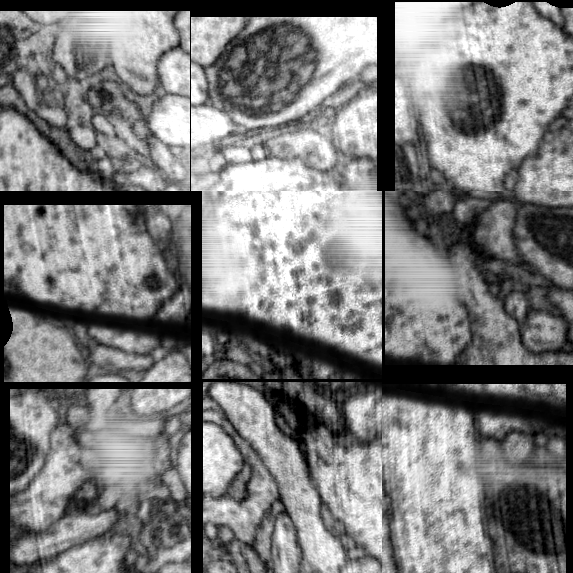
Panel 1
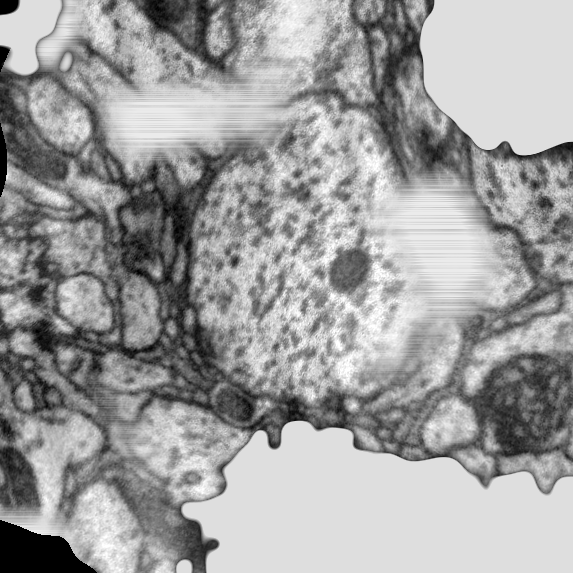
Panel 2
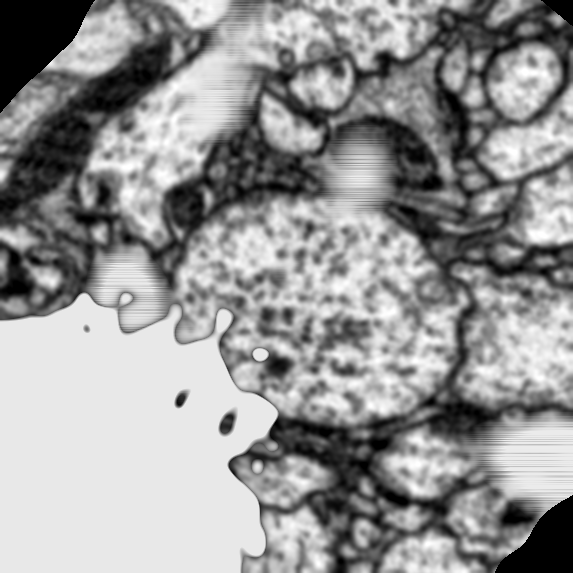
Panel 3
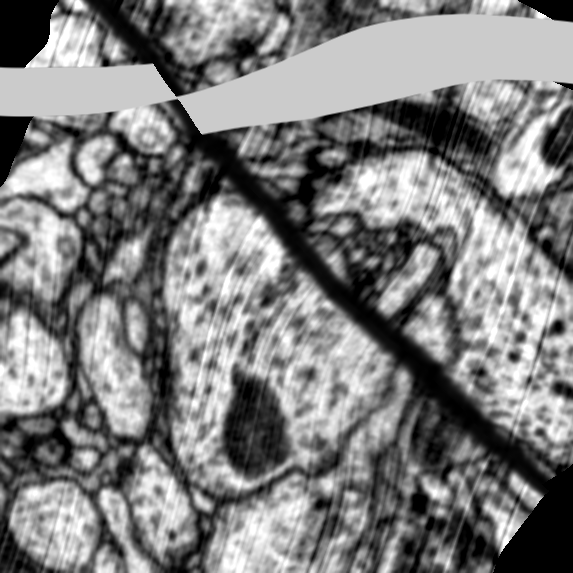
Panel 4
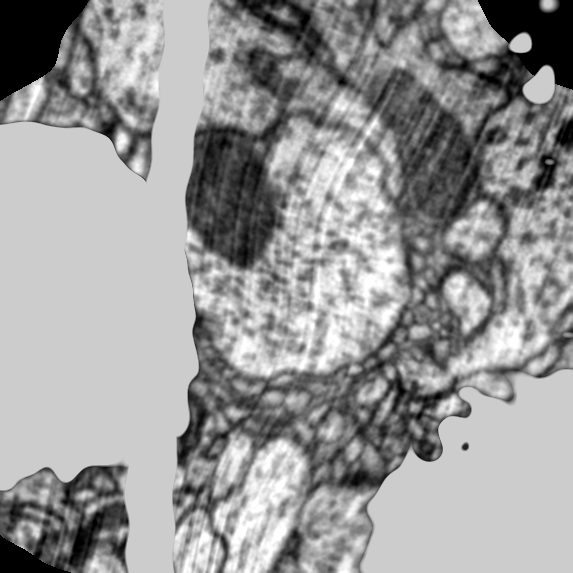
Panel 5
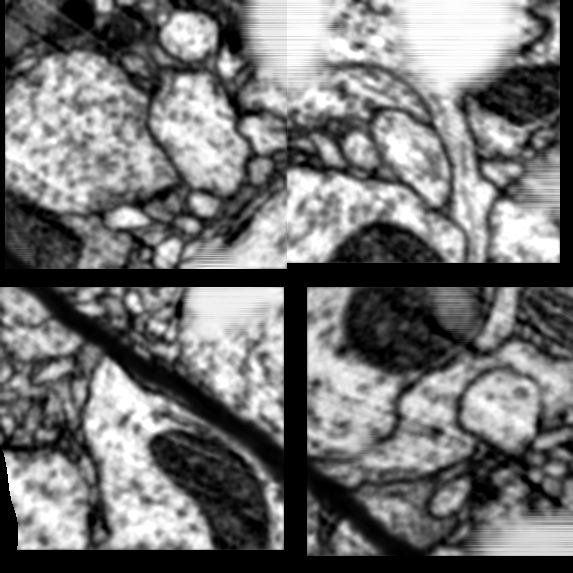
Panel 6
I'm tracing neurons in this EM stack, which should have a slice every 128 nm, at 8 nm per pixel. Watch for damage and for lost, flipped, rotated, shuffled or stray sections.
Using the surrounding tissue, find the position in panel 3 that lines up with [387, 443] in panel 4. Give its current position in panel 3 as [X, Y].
[458, 225]

